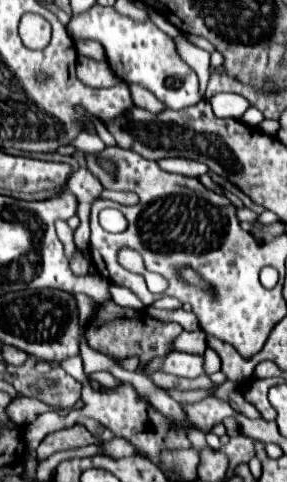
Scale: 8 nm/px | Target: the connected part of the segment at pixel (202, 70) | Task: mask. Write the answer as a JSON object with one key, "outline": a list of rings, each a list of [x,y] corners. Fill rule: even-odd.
{"outline":[[[179,36],[175,44],[177,44],[177,50],[179,50],[179,56],[183,56],[183,60],[197,72],[197,76],[199,76],[199,94],[205,96],[205,88],[207,88],[209,74],[211,74],[211,68],[209,68],[211,54],[201,50],[201,48],[195,48],[183,36]]]}

